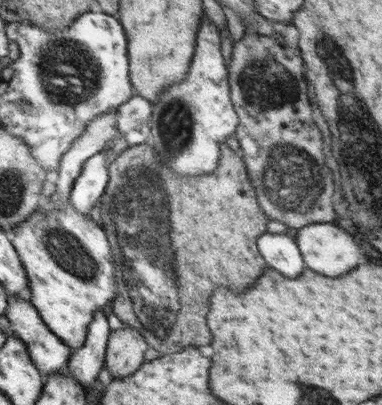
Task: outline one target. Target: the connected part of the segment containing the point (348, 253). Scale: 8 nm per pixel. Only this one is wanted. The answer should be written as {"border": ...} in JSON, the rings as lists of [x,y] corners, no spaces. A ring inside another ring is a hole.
{"border":[[[330,223],[300,228],[295,242],[304,265],[324,277],[340,277],[362,259],[352,237]]]}

